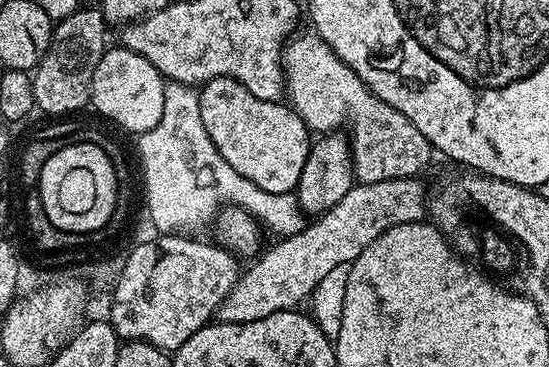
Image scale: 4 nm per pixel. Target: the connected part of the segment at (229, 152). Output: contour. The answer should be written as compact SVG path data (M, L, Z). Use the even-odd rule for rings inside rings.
M227 76L212 78L201 85L200 118L208 138L220 150L224 162L248 182L260 186L268 194L294 192L310 153L312 133L294 109L282 102L261 100L244 90L240 82Z

